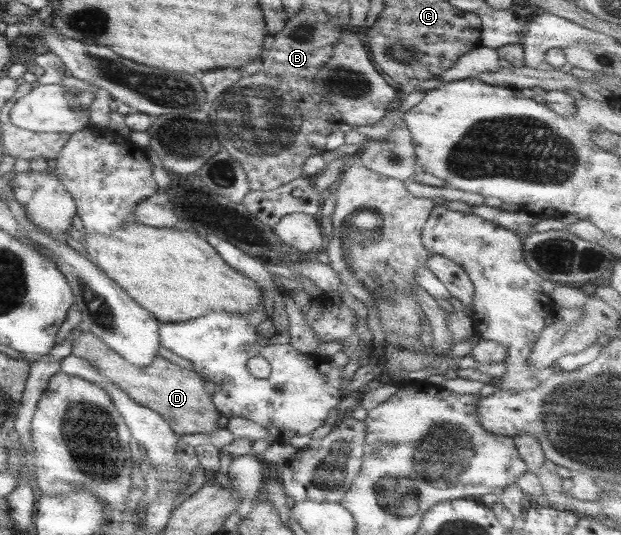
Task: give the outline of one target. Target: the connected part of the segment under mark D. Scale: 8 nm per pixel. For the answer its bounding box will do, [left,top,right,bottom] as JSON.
[70,328,221,437]

